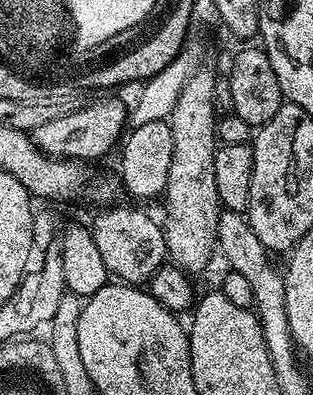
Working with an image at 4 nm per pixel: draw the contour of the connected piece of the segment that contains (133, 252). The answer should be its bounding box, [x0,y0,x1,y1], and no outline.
[92,205,167,284]

